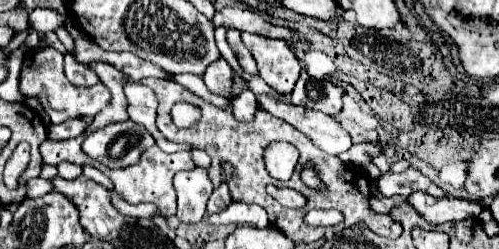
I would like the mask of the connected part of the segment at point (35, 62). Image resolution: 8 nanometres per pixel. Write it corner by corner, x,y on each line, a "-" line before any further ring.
35,48
25,52
19,74
19,90
23,96
39,96
53,124
61,124
69,118
83,118
85,122
91,122
99,114
99,110
103,110
103,106
111,102
111,92
101,82
91,88
73,86
63,74
63,54
53,48

